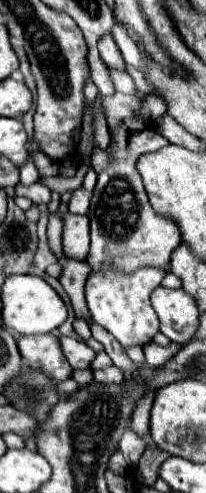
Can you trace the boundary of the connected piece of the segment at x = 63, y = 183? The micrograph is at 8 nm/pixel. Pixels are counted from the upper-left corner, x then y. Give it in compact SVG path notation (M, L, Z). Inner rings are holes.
M83 162L78 167L77 173L74 177L64 178L64 176L56 176L56 178L50 178L50 176L40 176L38 181L42 182L44 186L48 186L50 190L60 192L60 194L64 194L64 192L72 192L72 190L76 190L76 188L82 186L84 176L90 167L90 163Z

